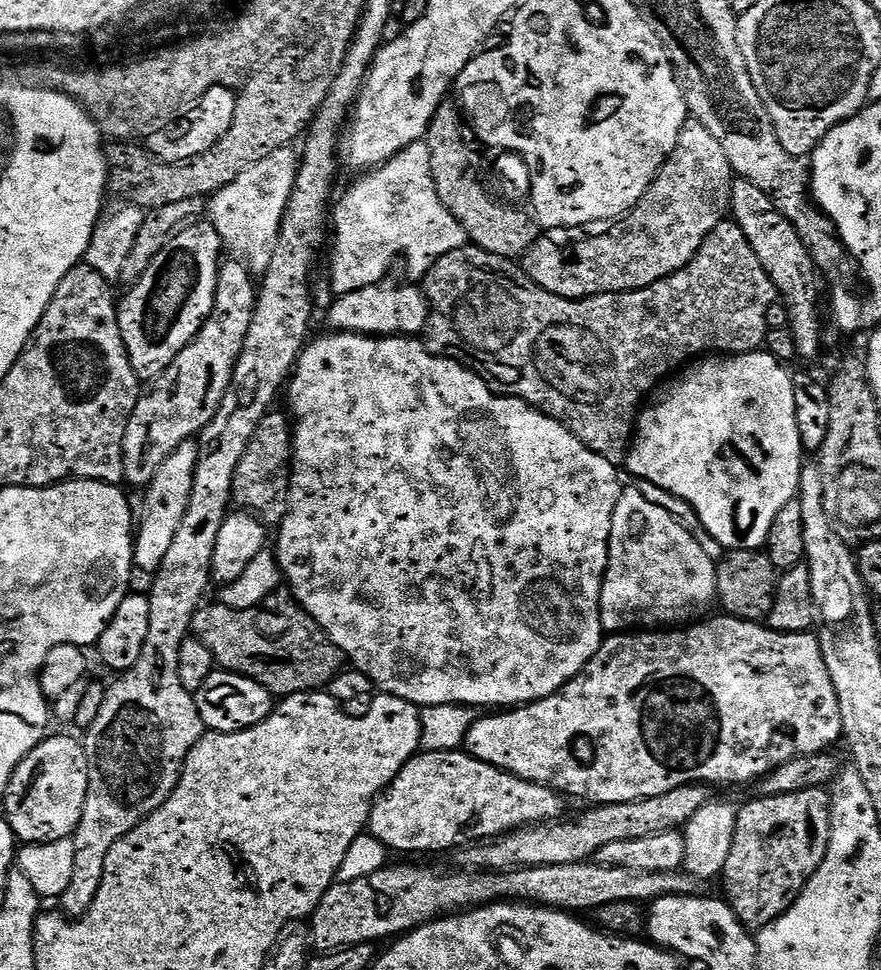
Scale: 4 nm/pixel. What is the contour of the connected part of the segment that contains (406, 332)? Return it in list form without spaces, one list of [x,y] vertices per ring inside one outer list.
[[[396,284],[354,290],[345,296],[336,296],[328,308],[328,328],[338,332],[357,332],[359,336],[405,336],[416,338],[428,323],[428,306],[421,293]]]

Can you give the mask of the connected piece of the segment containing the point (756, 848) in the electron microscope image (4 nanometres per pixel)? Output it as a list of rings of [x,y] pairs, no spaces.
[[[811,788],[794,794],[760,796],[736,813],[736,828],[722,873],[723,899],[749,930],[765,928],[788,909],[800,889],[808,883],[818,863],[818,848],[812,841],[812,820],[808,816],[828,816],[830,796],[824,788]]]

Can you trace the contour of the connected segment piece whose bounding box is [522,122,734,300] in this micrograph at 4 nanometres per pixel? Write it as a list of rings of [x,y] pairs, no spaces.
[[[685,122],[682,130],[678,134],[678,142],[667,153],[664,165],[660,171],[653,176],[650,186],[642,194],[642,198],[638,203],[630,209],[627,214],[620,217],[611,225],[609,232],[600,232],[597,236],[592,236],[589,240],[580,240],[577,244],[572,244],[569,248],[559,248],[552,240],[537,239],[536,243],[524,253],[522,263],[524,263],[524,272],[529,276],[527,279],[531,281],[535,287],[542,292],[549,292],[551,296],[561,296],[567,300],[585,300],[588,296],[597,296],[598,294],[614,294],[615,292],[637,292],[646,286],[650,286],[659,280],[665,280],[666,277],[672,276],[678,270],[682,270],[690,261],[696,257],[696,251],[700,248],[702,242],[707,238],[715,228],[725,223],[726,217],[730,212],[732,203],[732,181],[734,173],[730,162],[726,158],[726,154],[722,154],[722,146],[718,146],[718,142],[714,142],[714,138],[710,135],[710,130],[706,130],[706,126],[695,122]]]

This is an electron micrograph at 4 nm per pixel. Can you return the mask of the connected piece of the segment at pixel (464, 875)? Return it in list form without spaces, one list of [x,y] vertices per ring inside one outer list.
[[[593,862],[518,868],[510,872],[451,870],[445,876],[428,868],[410,868],[406,864],[392,866],[352,882],[333,883],[326,894],[322,894],[307,921],[306,931],[307,939],[317,953],[338,952],[356,944],[399,938],[431,920],[483,908],[485,904],[523,902],[580,914],[583,908],[595,910],[614,902],[651,902],[663,896],[682,896],[691,893],[694,887],[692,877],[680,870],[633,874],[625,869],[600,867]]]

